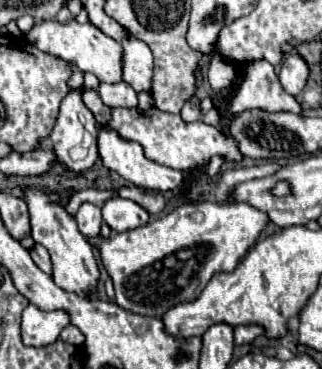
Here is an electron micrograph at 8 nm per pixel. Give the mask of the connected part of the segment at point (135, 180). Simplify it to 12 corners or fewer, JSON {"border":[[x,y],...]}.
{"border":[[100,126],[98,154],[106,168],[138,188],[168,192],[182,170],[146,160]]}

